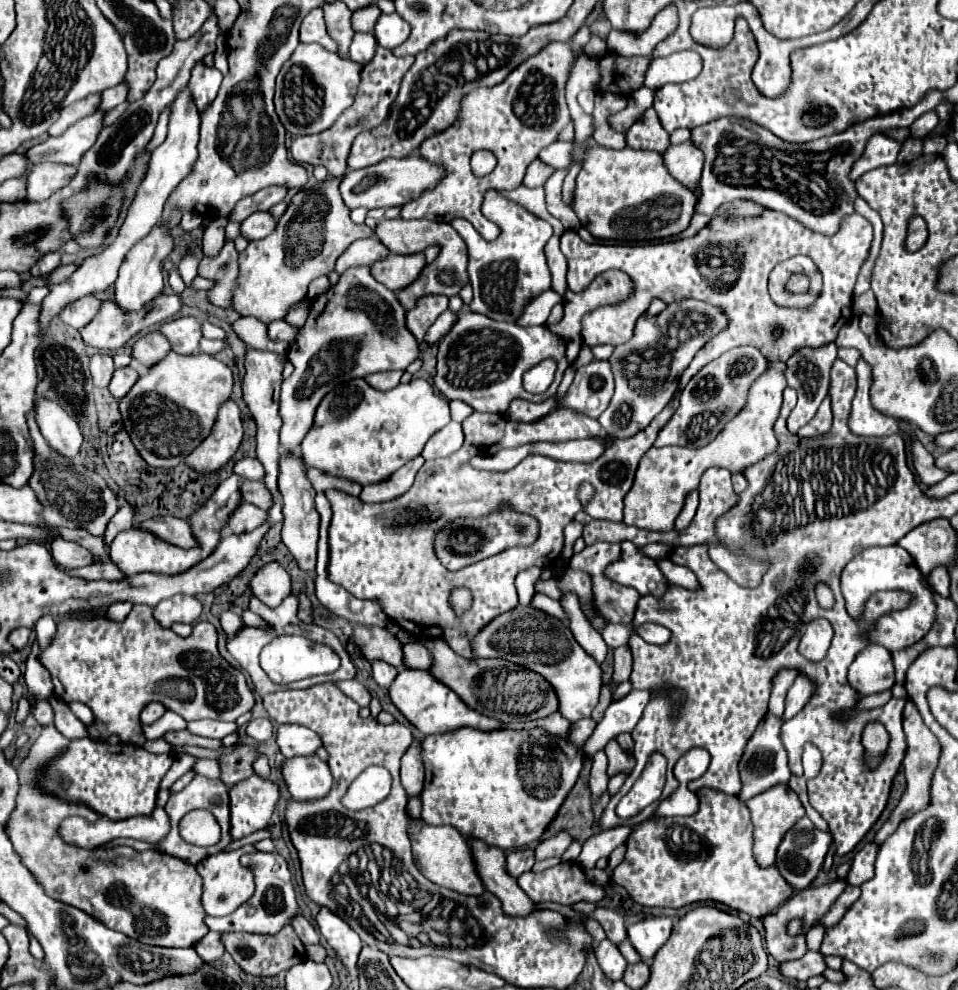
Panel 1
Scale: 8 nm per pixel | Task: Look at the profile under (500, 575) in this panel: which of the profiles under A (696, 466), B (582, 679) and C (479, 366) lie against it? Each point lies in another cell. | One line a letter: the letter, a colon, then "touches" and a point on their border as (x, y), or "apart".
A: touches (633, 481)
B: touches (488, 625)
C: touches (488, 412)

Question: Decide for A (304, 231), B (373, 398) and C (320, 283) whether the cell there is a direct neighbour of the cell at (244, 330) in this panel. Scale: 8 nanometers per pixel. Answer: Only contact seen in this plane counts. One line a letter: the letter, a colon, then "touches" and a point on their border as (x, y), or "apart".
A: touches (255, 317)
B: apart
C: apart

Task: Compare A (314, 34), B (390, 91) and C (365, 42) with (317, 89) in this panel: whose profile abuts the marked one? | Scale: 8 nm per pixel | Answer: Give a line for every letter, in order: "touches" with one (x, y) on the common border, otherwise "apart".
A: touches (320, 44)
B: touches (340, 115)
C: touches (354, 61)

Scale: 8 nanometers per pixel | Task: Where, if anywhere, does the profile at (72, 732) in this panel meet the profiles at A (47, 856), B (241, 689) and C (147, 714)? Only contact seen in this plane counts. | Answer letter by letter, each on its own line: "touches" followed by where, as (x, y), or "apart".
A: touches (60, 732)
B: touches (61, 699)
C: apart

